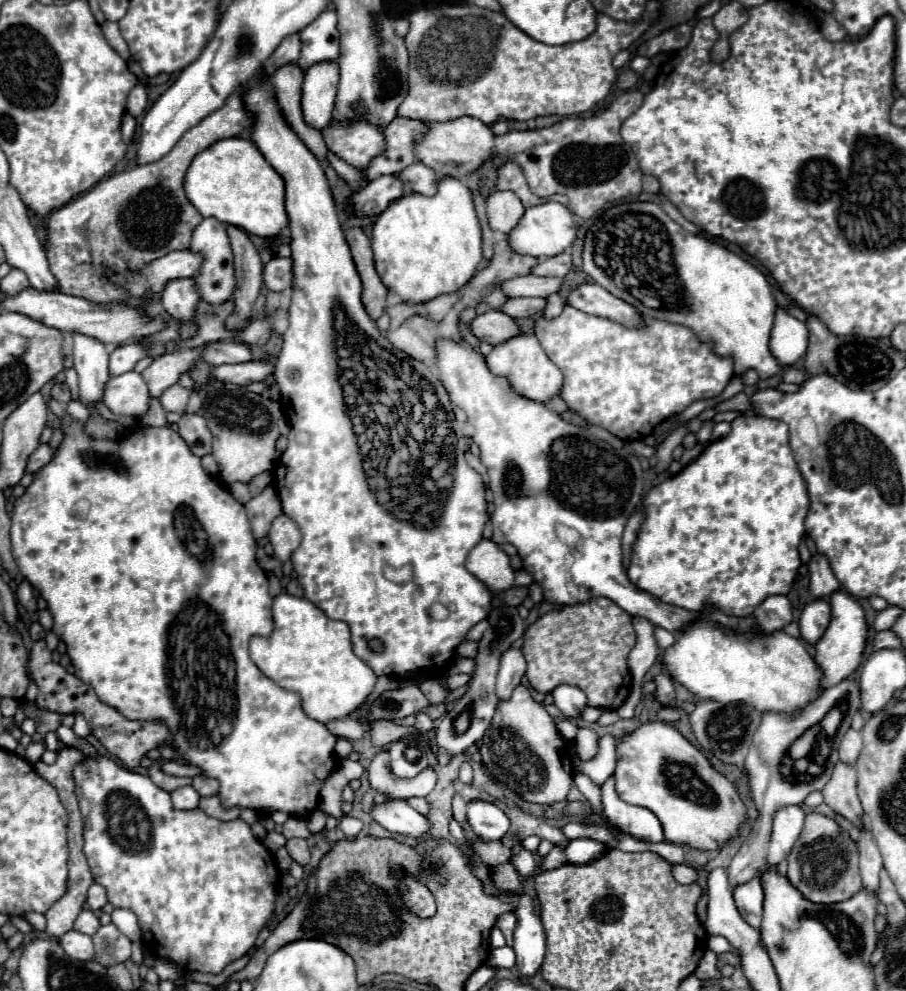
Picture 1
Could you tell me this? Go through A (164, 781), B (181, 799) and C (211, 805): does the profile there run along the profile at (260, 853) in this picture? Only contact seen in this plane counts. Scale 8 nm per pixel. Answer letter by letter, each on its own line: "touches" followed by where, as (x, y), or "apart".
A: touches (157, 785)
B: touches (178, 808)
C: touches (216, 817)

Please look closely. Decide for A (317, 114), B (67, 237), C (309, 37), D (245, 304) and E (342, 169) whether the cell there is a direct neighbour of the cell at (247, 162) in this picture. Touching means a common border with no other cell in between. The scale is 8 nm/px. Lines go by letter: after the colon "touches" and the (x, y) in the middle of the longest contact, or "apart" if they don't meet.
A: apart
B: touches (190, 164)
C: apart
D: touches (239, 228)
E: apart

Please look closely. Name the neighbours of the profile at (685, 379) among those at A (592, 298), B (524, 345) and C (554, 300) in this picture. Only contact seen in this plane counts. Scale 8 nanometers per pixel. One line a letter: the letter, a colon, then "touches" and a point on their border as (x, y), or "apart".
A: touches (606, 317)
B: touches (551, 361)
C: touches (553, 317)

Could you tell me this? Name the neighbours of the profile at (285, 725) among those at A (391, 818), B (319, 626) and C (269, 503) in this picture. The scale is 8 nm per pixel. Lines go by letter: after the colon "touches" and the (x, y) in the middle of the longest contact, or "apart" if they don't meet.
A: apart
B: touches (269, 677)
C: touches (249, 522)

